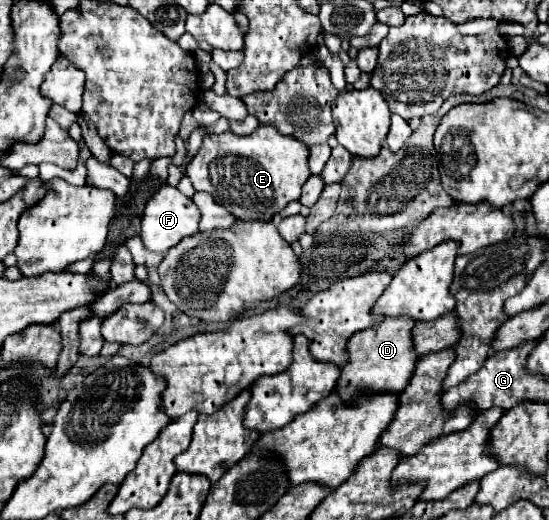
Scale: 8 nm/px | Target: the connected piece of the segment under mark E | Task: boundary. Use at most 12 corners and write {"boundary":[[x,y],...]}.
{"boundary":[[270,125],[206,135],[196,191],[272,221],[310,177],[308,147]]}

